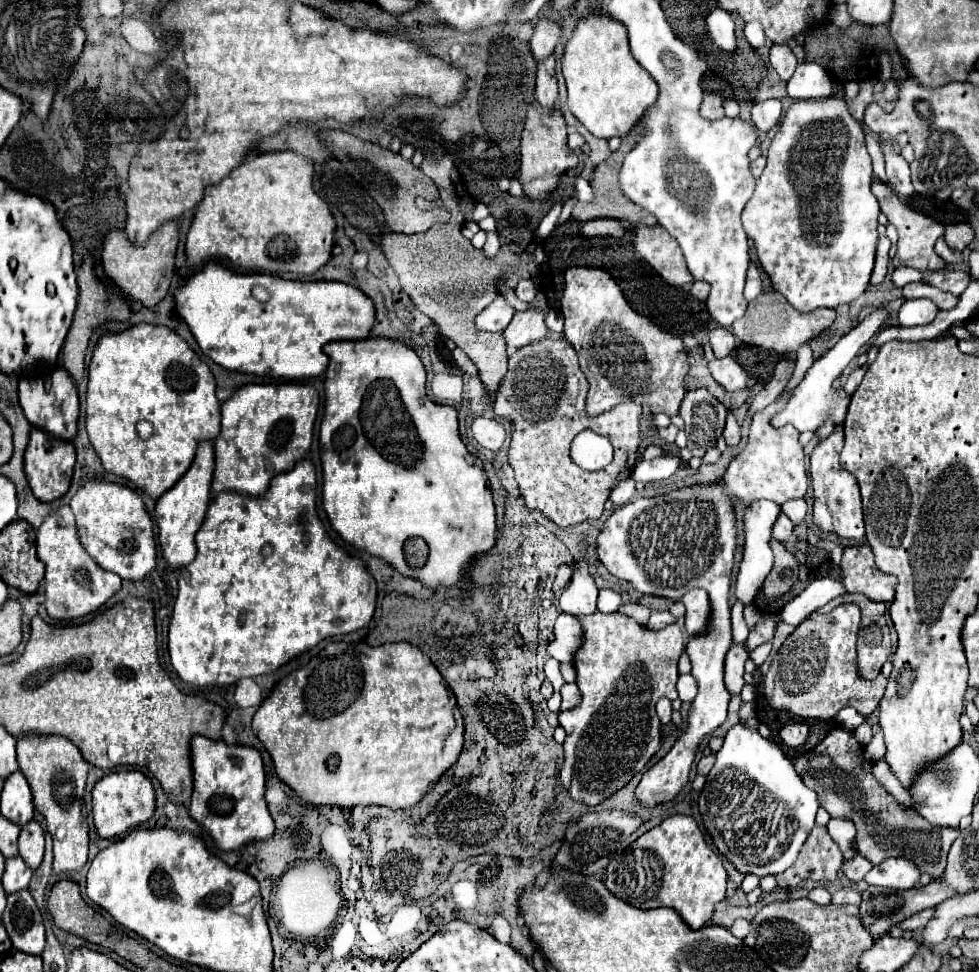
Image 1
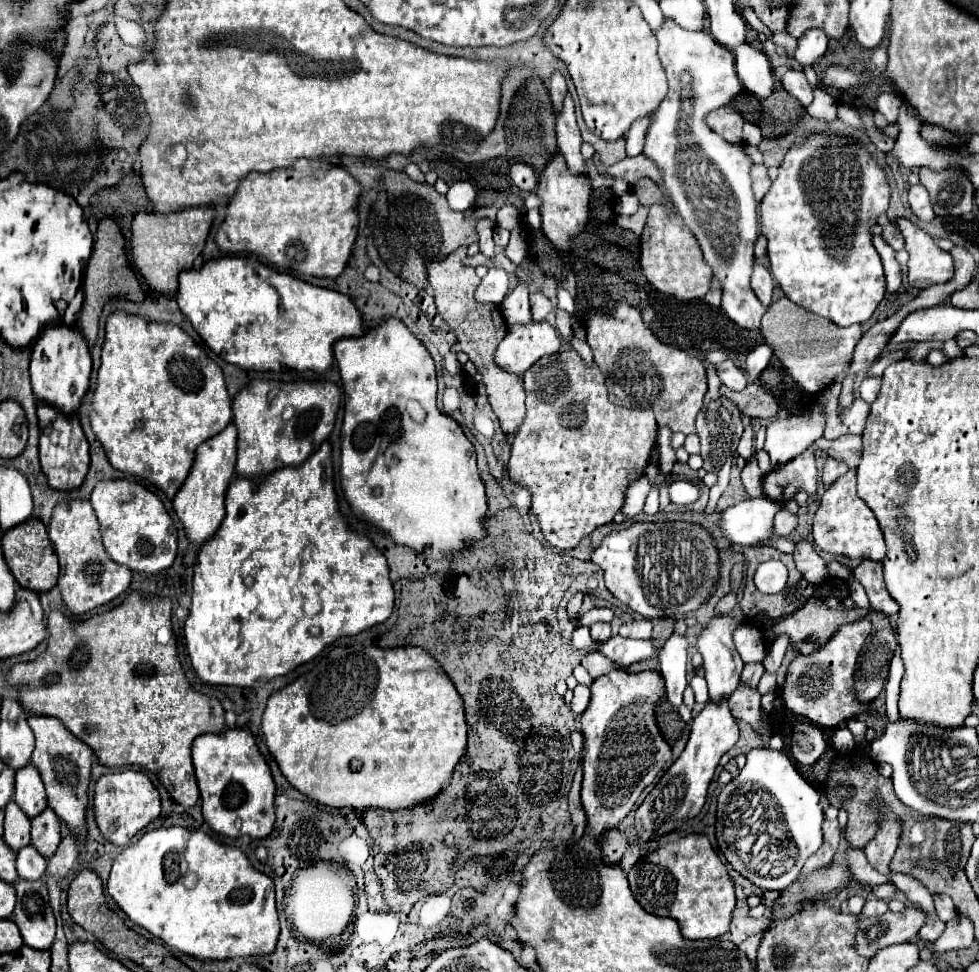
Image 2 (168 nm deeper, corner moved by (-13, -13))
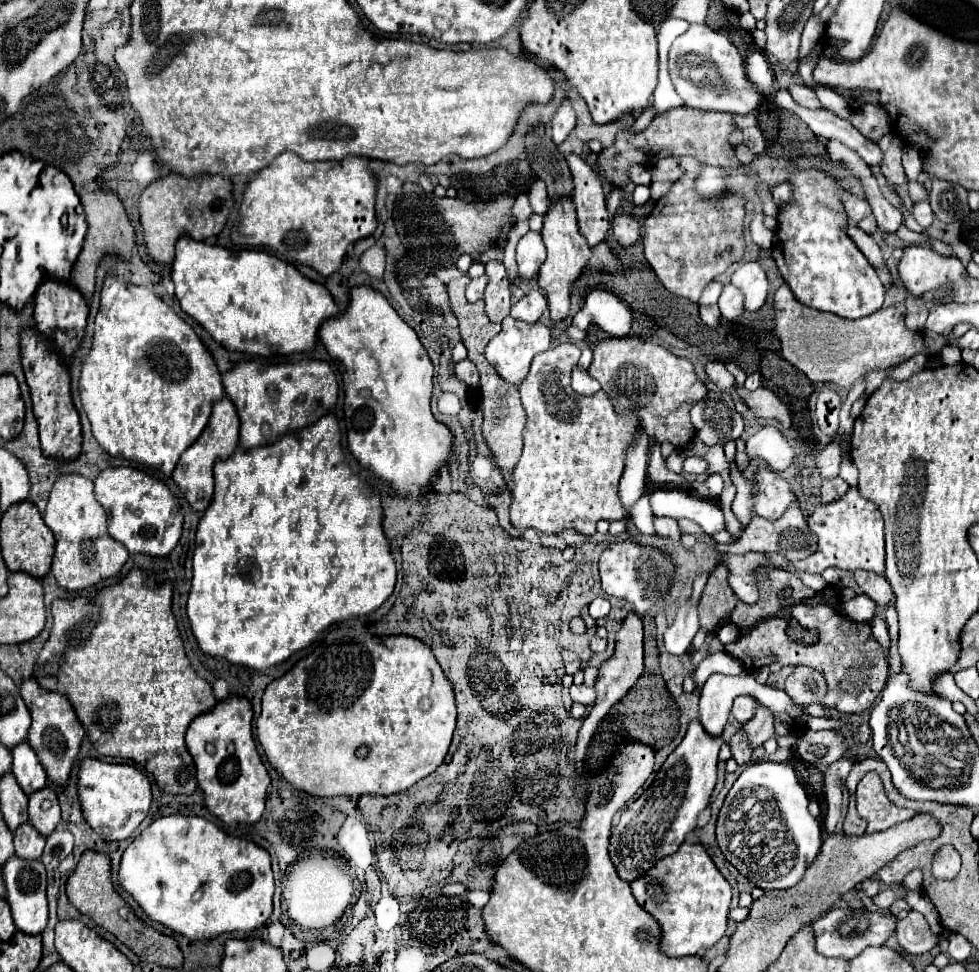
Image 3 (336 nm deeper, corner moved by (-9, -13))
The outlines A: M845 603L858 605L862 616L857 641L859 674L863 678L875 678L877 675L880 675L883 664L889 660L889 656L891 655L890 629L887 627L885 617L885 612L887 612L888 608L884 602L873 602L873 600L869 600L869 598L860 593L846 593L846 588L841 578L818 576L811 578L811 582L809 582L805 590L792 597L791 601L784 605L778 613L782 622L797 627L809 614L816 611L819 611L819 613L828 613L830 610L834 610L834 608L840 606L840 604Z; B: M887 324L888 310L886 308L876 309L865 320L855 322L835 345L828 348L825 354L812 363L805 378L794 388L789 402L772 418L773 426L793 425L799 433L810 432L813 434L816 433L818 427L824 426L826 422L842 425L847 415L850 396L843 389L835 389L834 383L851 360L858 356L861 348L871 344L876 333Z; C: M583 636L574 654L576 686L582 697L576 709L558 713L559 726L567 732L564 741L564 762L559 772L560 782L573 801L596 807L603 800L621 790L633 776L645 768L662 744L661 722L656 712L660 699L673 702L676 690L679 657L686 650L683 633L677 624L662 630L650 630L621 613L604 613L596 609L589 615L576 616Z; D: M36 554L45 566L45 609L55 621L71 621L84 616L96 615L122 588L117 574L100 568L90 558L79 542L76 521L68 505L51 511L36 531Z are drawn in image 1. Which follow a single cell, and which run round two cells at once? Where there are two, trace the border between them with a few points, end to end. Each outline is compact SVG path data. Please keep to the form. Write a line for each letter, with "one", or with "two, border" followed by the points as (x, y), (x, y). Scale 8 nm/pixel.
A: two, border (845, 593), (840, 593), (817, 610)
B: one
C: one
D: one

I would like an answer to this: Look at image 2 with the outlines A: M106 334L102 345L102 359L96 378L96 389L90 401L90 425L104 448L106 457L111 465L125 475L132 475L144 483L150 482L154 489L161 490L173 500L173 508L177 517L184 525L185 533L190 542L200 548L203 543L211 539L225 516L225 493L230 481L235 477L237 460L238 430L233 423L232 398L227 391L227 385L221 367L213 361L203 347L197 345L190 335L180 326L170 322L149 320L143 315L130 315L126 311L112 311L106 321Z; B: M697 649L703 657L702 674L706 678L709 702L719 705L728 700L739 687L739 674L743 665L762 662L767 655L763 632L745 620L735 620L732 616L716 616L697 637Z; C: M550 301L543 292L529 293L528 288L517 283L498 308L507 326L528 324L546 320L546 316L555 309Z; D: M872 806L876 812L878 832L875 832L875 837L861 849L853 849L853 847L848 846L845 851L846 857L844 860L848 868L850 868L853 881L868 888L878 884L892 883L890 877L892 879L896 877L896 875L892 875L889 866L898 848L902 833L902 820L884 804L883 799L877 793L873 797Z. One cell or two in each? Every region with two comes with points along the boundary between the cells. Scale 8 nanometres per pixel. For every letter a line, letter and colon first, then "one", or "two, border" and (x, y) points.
A: two, border (232, 422), (220, 432), (207, 438), (196, 449), (189, 471), (172, 499)
B: two, border (747, 623), (739, 625), (732, 634), (733, 645), (744, 664)
C: two, border (529, 293), (529, 310), (533, 321)
D: two, border (863, 848), (863, 853), (868, 862), (879, 872), (890, 876)

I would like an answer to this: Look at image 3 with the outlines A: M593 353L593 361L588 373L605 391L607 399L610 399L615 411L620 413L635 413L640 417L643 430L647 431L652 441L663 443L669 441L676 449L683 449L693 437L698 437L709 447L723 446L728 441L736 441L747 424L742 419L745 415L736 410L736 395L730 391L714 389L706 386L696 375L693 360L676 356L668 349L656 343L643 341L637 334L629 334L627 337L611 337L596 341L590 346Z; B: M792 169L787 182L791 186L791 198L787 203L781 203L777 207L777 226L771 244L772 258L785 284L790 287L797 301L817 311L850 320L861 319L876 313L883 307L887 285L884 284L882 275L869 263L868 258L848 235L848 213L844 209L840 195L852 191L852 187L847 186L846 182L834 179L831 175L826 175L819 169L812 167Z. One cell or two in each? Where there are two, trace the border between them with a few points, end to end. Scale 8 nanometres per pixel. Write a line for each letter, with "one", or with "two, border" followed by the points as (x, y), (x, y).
A: two, border (710, 388), (688, 411), (695, 436)
B: one

